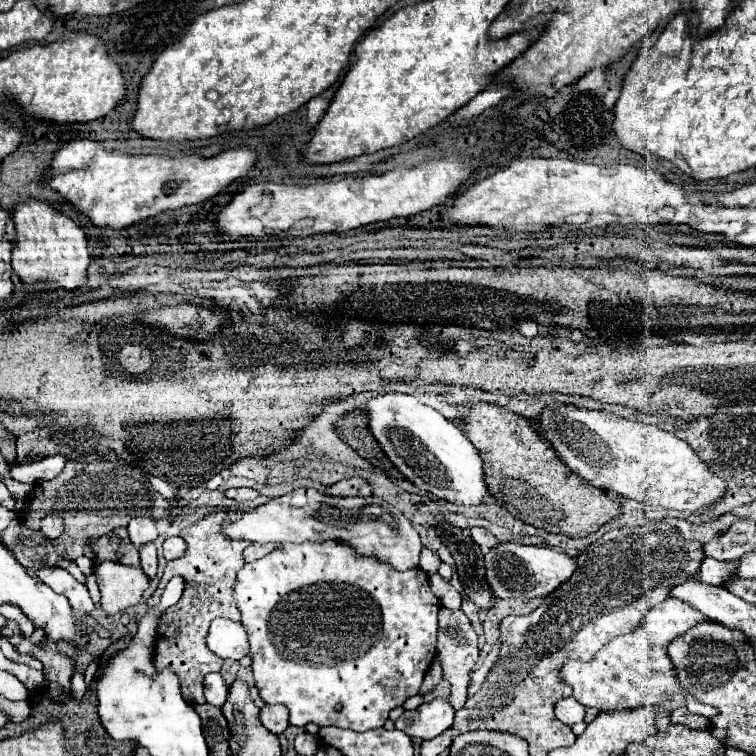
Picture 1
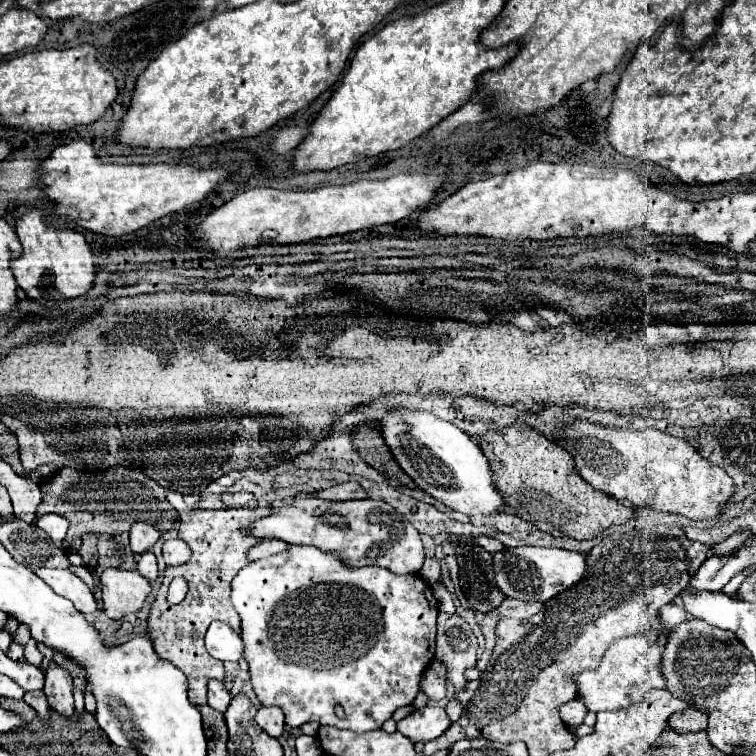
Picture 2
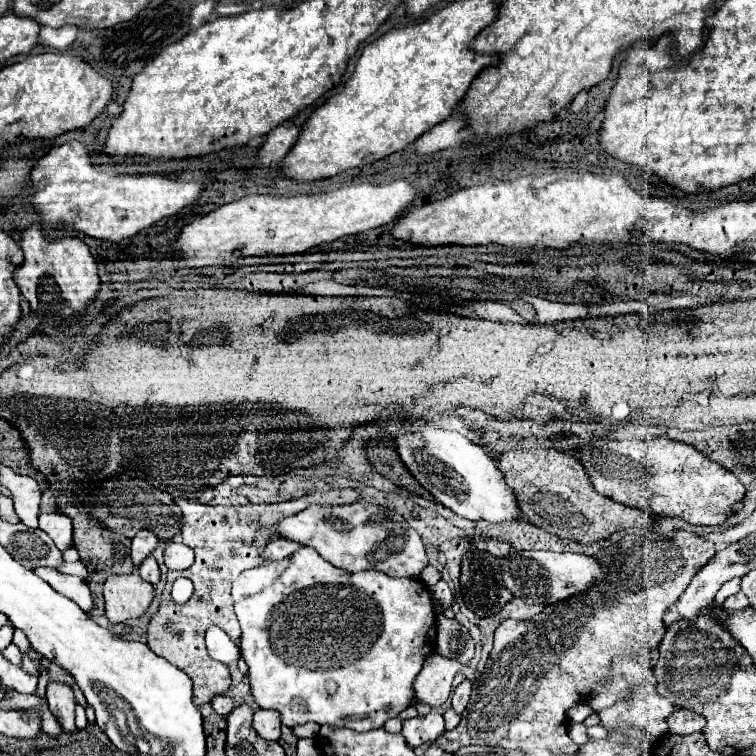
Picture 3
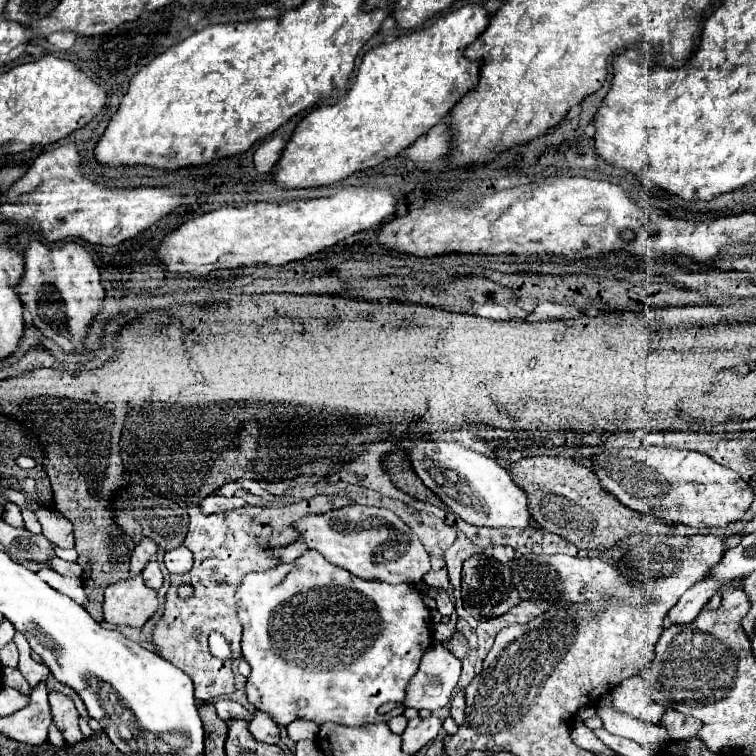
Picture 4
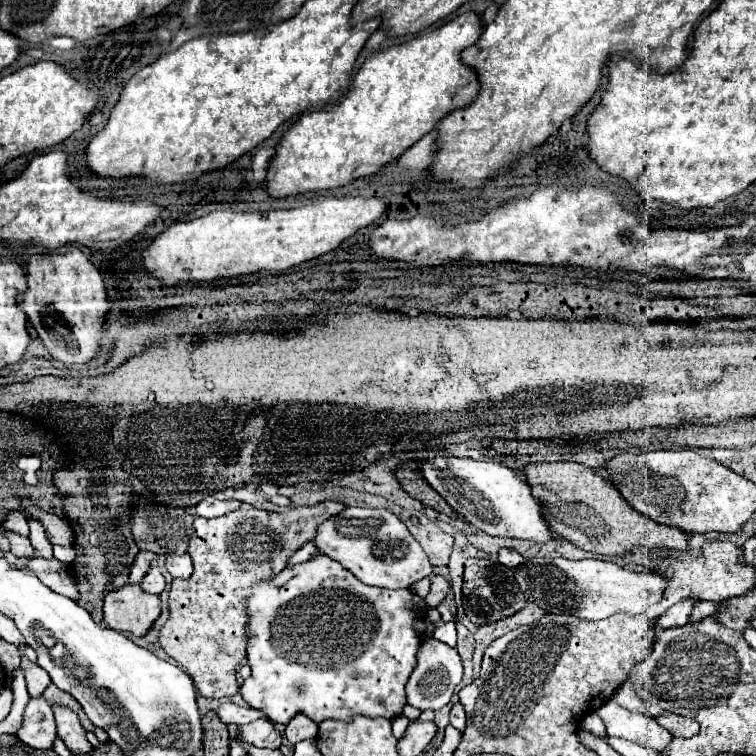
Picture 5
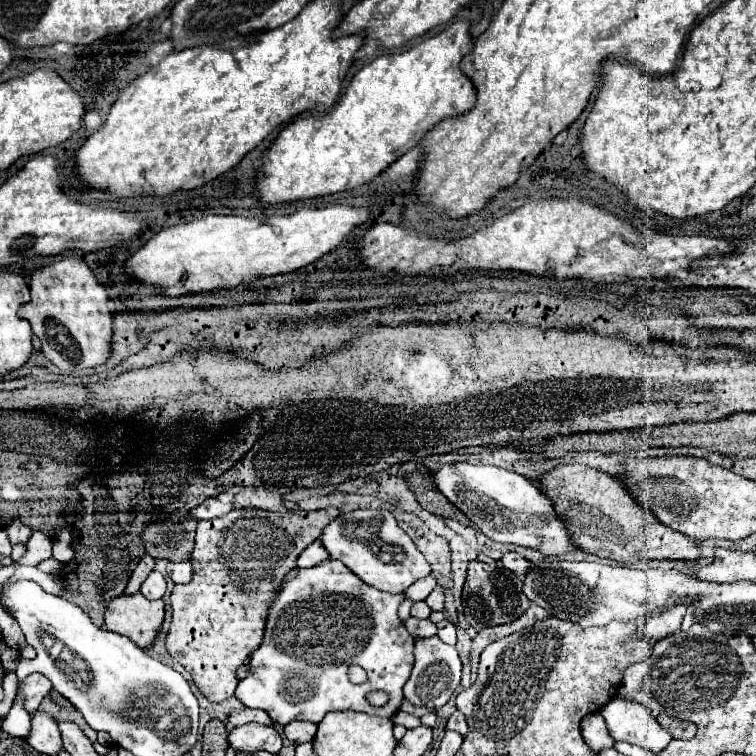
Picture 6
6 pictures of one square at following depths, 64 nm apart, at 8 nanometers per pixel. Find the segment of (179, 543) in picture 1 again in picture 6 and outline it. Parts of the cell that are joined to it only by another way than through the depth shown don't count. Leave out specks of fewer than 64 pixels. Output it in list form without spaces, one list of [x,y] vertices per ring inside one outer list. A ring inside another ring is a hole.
[[[178,560],[178,562],[168,562],[166,568],[168,576],[176,582],[176,584],[186,584],[192,578],[192,564],[190,560]]]

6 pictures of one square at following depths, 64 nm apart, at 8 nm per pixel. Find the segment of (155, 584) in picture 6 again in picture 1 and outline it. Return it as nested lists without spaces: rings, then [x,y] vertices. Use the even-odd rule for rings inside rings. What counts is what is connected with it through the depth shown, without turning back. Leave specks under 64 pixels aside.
[[[144,544],[144,548],[140,548],[140,568],[146,572],[148,578],[156,576],[156,546],[154,544]]]

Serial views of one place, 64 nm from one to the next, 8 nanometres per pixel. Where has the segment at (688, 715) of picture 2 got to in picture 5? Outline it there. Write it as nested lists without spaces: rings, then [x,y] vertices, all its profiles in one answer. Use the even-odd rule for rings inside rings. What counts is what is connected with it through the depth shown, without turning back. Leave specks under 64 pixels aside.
[[[662,712],[658,718],[656,718],[662,728],[666,728],[674,738],[690,738],[694,734],[698,734],[698,728],[700,724],[696,724],[696,720],[692,718],[682,718],[682,716],[676,716],[672,712]]]

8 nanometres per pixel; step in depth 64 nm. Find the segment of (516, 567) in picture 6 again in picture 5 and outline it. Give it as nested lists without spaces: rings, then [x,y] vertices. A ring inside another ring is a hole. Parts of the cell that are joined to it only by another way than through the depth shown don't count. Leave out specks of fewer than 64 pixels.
[[[502,548],[498,552],[498,562],[504,564],[504,566],[510,566],[510,568],[516,568],[518,564],[524,562],[524,558],[516,552],[516,550],[510,550],[510,548]]]

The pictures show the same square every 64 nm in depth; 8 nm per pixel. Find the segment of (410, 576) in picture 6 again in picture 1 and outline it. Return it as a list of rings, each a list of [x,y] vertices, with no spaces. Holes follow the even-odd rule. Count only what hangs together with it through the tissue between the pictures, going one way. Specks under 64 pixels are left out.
[[[298,488],[254,508],[226,510],[222,506],[216,506],[214,512],[236,514],[234,520],[226,520],[222,524],[222,532],[230,540],[246,540],[254,544],[286,544],[332,538],[340,542],[350,542],[360,554],[372,554],[392,564],[392,568],[396,570],[418,566],[418,554],[422,550],[420,536],[410,520],[398,508],[378,496],[336,498],[314,488]]]

